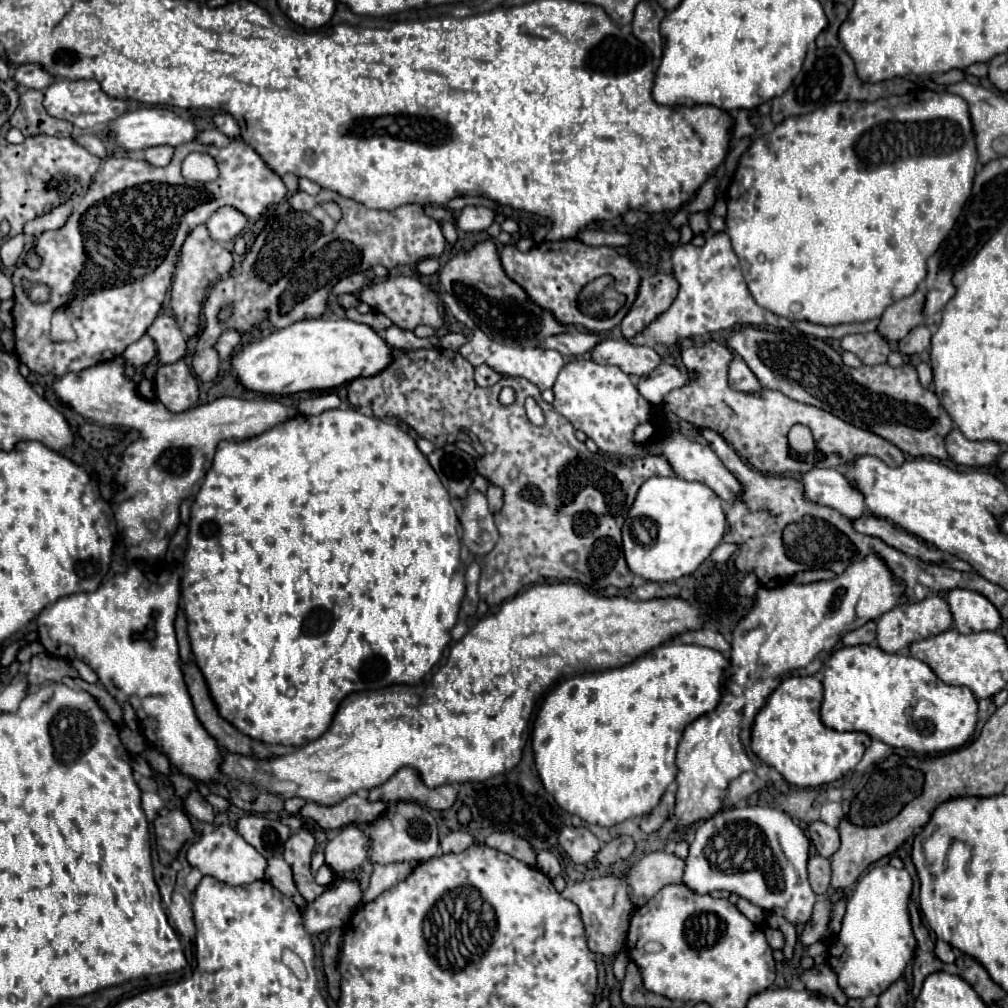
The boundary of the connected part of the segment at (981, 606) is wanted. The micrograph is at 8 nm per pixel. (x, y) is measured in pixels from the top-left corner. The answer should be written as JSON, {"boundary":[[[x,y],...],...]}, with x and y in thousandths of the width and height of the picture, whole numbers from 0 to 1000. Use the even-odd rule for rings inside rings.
{"boundary":[[[944,584],[940,586],[938,596],[946,614],[946,622],[952,628],[986,626],[994,618],[988,602],[968,586]]]}

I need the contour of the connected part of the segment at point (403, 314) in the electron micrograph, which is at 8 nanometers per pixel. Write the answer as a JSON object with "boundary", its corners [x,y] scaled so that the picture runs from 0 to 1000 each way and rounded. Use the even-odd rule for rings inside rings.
{"boundary":[[[399,273],[397,275],[385,275],[379,281],[361,285],[357,289],[357,299],[365,301],[371,309],[381,311],[391,322],[395,322],[399,326],[409,328],[413,322],[427,322],[431,326],[437,326],[437,322],[438,322],[433,293],[429,289],[425,289],[423,283],[413,275],[399,275]]]}

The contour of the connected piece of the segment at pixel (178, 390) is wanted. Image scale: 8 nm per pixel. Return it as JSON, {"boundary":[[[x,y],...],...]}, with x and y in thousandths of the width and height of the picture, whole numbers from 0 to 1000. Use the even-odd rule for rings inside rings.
{"boundary":[[[183,356],[161,362],[153,374],[155,396],[171,410],[185,408],[196,398],[196,380]]]}

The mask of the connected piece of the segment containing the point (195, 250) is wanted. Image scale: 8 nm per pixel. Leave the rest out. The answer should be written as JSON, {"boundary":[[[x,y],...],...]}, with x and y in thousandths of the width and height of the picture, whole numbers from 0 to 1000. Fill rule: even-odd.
{"boundary":[[[196,223],[183,239],[177,261],[175,261],[175,271],[173,271],[173,279],[171,279],[171,289],[169,289],[169,309],[171,314],[175,316],[177,326],[185,332],[185,334],[194,334],[196,332],[196,324],[198,324],[198,307],[200,307],[200,299],[202,293],[210,281],[210,277],[220,275],[222,271],[226,271],[230,267],[230,251],[224,249],[218,241],[210,239],[204,225]]]}

